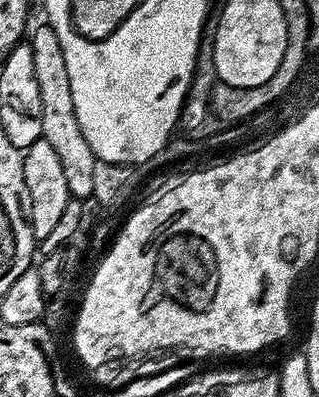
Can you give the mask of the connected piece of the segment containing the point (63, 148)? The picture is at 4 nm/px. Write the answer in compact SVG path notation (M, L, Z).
M40 25L29 35L33 49L33 73L37 73L37 89L41 89L41 129L45 141L53 145L53 150L61 160L61 170L65 172L65 181L69 184L69 193L73 199L85 199L93 193L93 165L95 154L89 149L89 141L85 141L85 133L81 133L81 125L77 125L77 113L73 109L73 93L69 89L69 69L65 69L65 53L61 53L61 41L57 41L57 33L46 25Z

